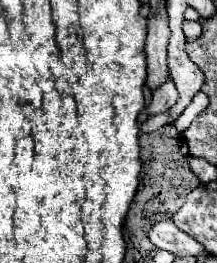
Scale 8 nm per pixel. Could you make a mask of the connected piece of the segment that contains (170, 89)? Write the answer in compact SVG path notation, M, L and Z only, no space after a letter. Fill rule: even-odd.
M167 80L161 88L157 88L157 90L153 92L153 100L151 100L151 104L147 106L149 116L167 112L167 110L177 102L177 98L179 98L179 94L177 94L177 88L175 88L173 80Z

